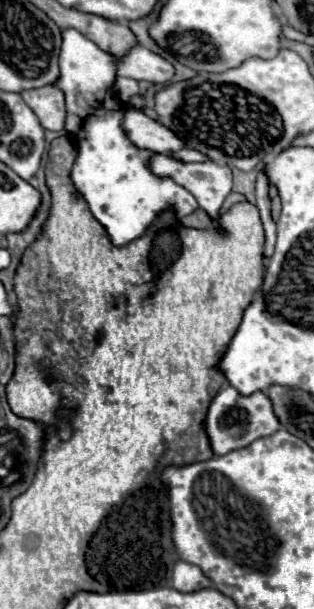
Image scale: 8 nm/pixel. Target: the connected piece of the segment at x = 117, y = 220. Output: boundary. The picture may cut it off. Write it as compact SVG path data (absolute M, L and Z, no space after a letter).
M62 30L62 48L60 48L60 78L54 82L58 90L64 92L66 100L66 134L78 146L78 156L72 166L72 184L86 200L94 218L106 228L110 242L114 246L126 246L136 238L144 236L148 226L156 220L156 214L172 210L176 218L188 216L198 208L196 198L184 190L184 186L172 182L172 178L160 178L148 170L148 158L152 158L152 150L140 150L128 142L128 134L124 134L124 126L120 126L120 118L124 118L126 104L118 98L114 90L116 82L116 62L112 54L100 50L92 40L84 38L78 30Z

